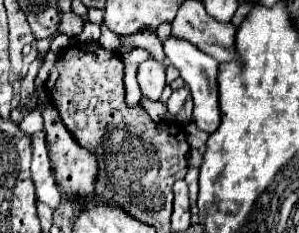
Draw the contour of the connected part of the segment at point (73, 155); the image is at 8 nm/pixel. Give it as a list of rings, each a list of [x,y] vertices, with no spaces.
[[[38,103],[38,107],[44,113],[44,131],[48,133],[46,135],[48,151],[50,151],[50,161],[54,163],[54,169],[56,169],[58,185],[70,195],[72,201],[74,201],[74,197],[90,195],[94,191],[94,179],[98,177],[98,157],[94,153],[86,151],[86,147],[80,147],[80,143],[74,139],[74,135],[70,135],[70,131],[62,123],[62,119],[60,119],[60,115],[58,115],[54,105]]]

